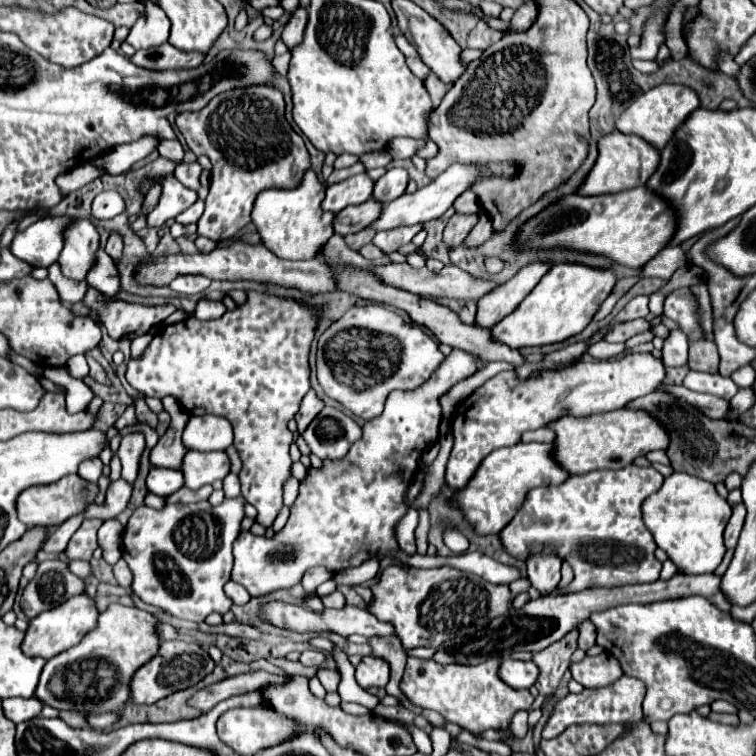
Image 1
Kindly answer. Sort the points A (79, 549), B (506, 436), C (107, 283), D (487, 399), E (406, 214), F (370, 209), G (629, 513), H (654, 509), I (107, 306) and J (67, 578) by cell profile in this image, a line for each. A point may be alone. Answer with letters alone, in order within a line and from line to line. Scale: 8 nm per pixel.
A
B D
C
E
F
G
H
I
J

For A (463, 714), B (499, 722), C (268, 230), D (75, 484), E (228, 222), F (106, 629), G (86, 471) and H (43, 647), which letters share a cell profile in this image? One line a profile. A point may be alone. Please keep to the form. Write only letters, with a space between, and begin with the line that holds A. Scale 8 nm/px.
A B
C
D
E
F
G
H

